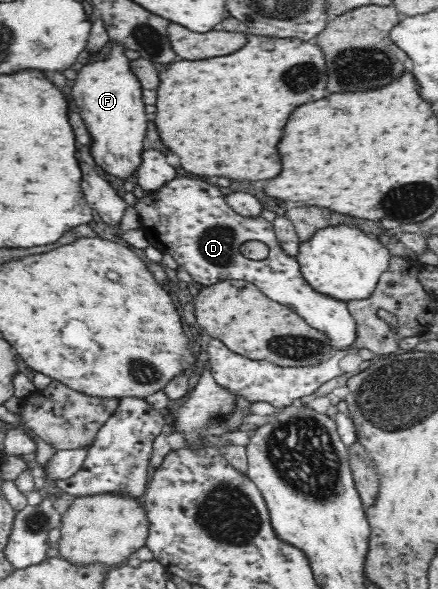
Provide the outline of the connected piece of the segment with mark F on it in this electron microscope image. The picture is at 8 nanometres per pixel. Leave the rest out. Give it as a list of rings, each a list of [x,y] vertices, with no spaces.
[[[109,41],[99,51],[109,56],[86,64],[77,73],[71,87],[71,99],[90,135],[90,154],[96,165],[115,179],[133,179],[143,161],[143,141],[147,133],[145,105],[141,97],[141,84],[129,70],[128,59],[121,45]]]

